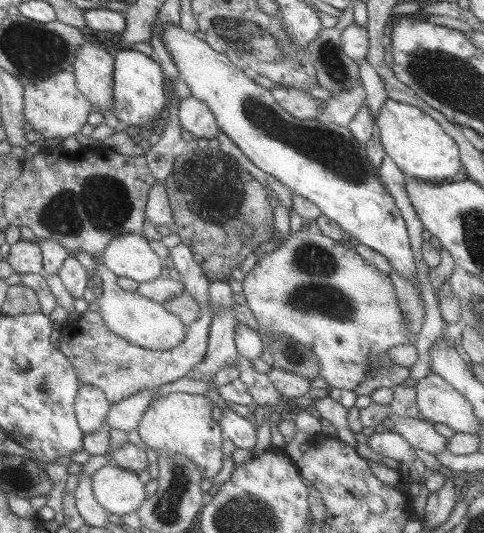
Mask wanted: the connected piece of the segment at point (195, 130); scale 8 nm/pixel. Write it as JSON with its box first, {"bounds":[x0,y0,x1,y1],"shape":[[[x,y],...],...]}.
{"bounds":[179,96,222,140],"shape":[[[194,96],[181,100],[179,122],[194,139],[215,140],[222,133],[209,106]]]}

